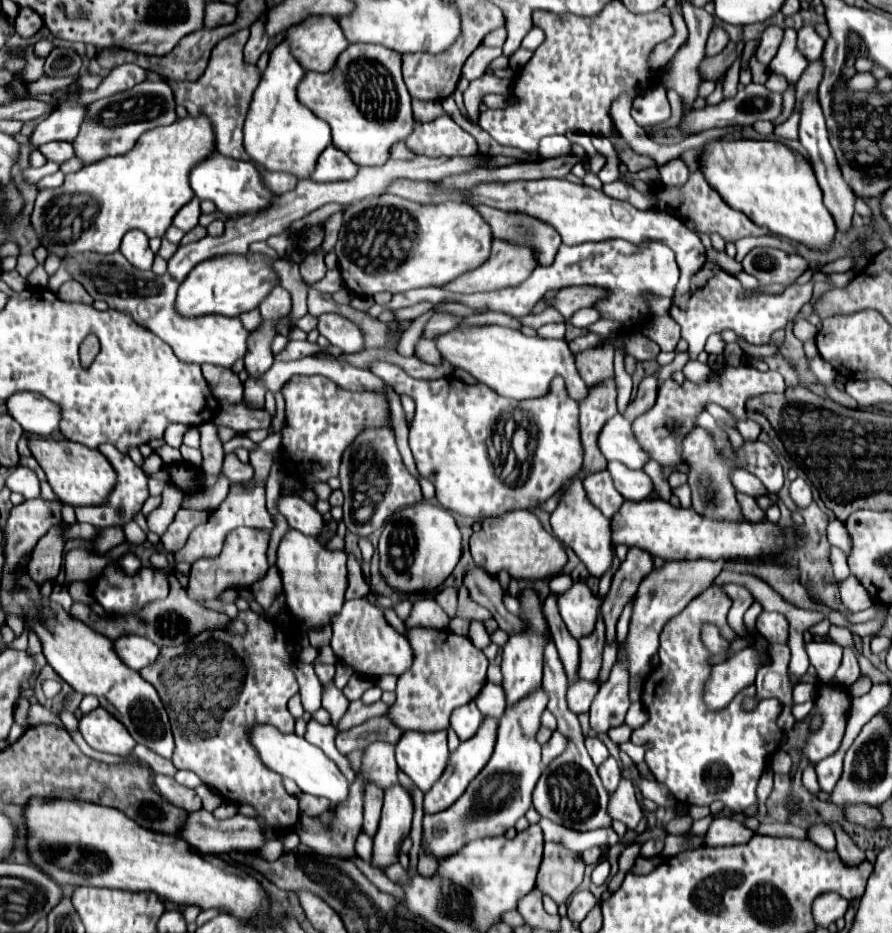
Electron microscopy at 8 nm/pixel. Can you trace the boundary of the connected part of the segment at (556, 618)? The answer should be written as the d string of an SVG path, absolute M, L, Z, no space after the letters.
M550 593L544 601L544 615L546 615L546 621L550 625L550 635L552 635L552 641L558 649L558 655L560 655L560 661L564 663L564 669L566 669L566 675L570 681L576 681L576 671L578 671L578 641L568 633L558 609L556 609L556 593Z

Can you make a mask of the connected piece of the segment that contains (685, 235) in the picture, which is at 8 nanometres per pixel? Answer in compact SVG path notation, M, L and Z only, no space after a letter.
M400 179L400 181L392 181L392 185L388 185L386 193L416 201L420 205L438 205L444 201L460 203L460 197L464 197L464 193L472 193L476 197L476 201L484 201L484 205L492 205L494 209L504 209L506 213L512 213L512 209L516 209L516 213L532 213L532 217L536 217L538 221L552 225L560 233L564 245L580 245L580 243L588 243L588 241L606 241L606 239L624 239L634 245L638 245L642 241L666 243L676 253L676 261L680 267L680 279L682 279L680 281L682 291L674 291L674 295L688 291L692 273L696 273L696 269L700 269L700 265L704 265L704 259L706 259L706 249L704 249L700 237L696 233L692 233L690 229L686 229L678 217L668 217L668 213L656 213L656 209L640 211L640 209L632 207L630 203L616 201L616 199L604 195L602 191L596 191L588 185L570 183L566 179L500 181L500 185L478 185L476 189L456 189L456 193L448 193L448 197L444 197L444 193L442 195L432 193L432 189L428 189L428 181Z

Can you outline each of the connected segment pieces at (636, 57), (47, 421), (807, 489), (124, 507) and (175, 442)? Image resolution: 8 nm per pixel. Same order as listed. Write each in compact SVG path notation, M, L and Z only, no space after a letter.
M612 1L596 17L556 15L536 9L532 21L544 29L546 41L522 67L522 75L514 85L516 103L506 109L480 113L478 125L500 145L520 147L524 151L538 151L538 143L546 135L564 135L568 129L580 129L588 135L602 135L622 143L620 159L630 171L654 167L650 157L636 155L624 139L614 139L610 105L620 93L646 89L650 85L646 75L648 55L656 43L672 37L670 15L662 9L636 15L620 1Z
M32 391L14 393L12 397L8 397L6 407L8 415L12 415L28 433L50 435L58 431L60 407L38 393Z
M797 477L792 481L792 485L790 485L790 495L792 495L796 505L806 507L812 501L811 483L802 477Z
M102 445L100 453L106 455L106 459L110 461L110 465L118 473L116 485L112 489L112 495L106 497L104 505L96 505L96 507L74 507L76 519L78 519L78 523L90 523L96 529L106 529L106 527L114 527L114 525L126 525L128 521L134 519L134 515L142 509L144 501L148 499L148 477L146 477L146 473L138 465L134 465L134 461L128 455L122 455L116 447Z
M170 425L168 429L166 429L166 435L164 435L164 441L170 445L170 447L180 447L182 445L182 439L184 439L184 433L188 431L190 427L186 427L186 425Z

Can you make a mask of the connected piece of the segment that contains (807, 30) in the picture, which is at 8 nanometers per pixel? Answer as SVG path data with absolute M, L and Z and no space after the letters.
M806 25L806 27L798 29L798 43L796 43L796 47L800 49L800 53L808 61L814 61L814 59L818 59L822 55L824 39L816 33L816 29L812 25Z

